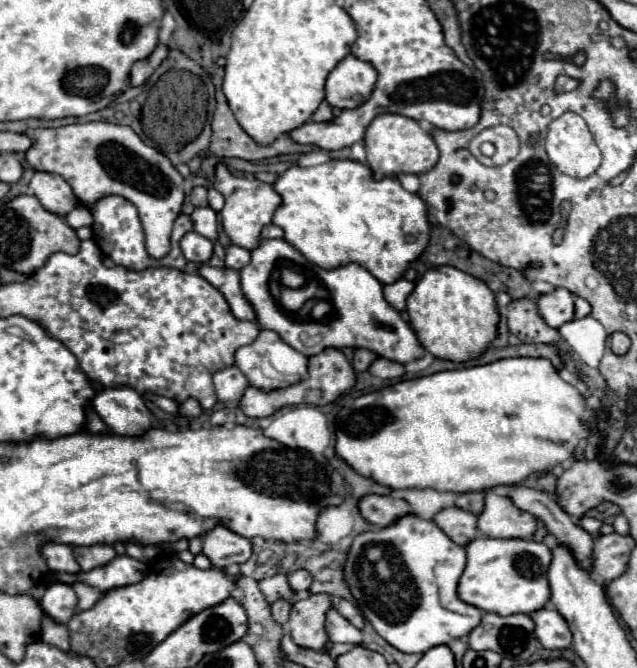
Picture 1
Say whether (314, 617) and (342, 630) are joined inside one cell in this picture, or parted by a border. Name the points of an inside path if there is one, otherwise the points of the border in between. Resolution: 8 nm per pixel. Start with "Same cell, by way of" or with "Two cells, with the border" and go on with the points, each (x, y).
Two cells, with the border (329, 643), (328, 634), (326, 633), (325, 628), (325, 618), (326, 613), (334, 606)

